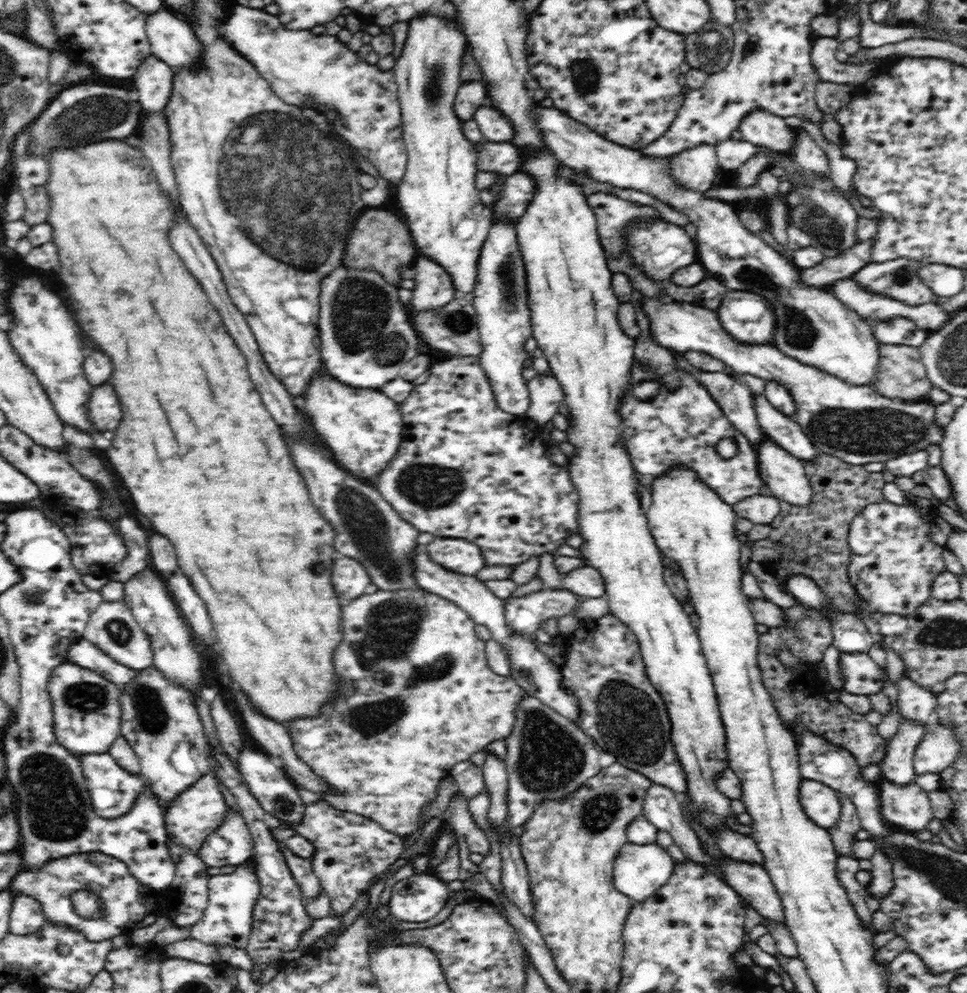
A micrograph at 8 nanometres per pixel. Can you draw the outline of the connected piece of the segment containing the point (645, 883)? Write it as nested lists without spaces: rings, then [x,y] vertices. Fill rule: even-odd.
[[[626,843],[613,864],[613,883],[616,890],[629,896],[633,902],[643,901],[646,897],[652,896],[674,872],[675,861],[665,848],[657,843],[632,844]]]

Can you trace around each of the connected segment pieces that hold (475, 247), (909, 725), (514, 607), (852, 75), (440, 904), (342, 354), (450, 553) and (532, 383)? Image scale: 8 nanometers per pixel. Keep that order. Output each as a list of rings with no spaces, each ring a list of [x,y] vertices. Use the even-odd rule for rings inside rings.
[[[422,16],[408,22],[408,34],[401,55],[393,66],[401,106],[402,134],[407,152],[405,175],[398,183],[398,202],[416,245],[418,255],[438,263],[452,277],[455,291],[460,296],[473,294],[477,282],[478,260],[487,240],[494,213],[491,205],[480,200],[475,174],[478,172],[477,144],[470,142],[462,130],[463,121],[454,111],[454,103],[460,88],[460,71],[467,38],[457,24],[448,19]]]
[[[906,718],[900,720],[898,732],[887,740],[887,751],[882,760],[882,779],[904,786],[916,780],[914,771],[914,752],[925,736],[925,726],[911,722]]]
[[[542,589],[523,597],[504,600],[506,625],[520,635],[531,635],[548,620],[573,614],[581,598],[568,589]]]
[[[819,37],[812,47],[811,61],[822,81],[856,86],[874,76],[875,68],[878,66],[876,61],[866,64],[862,62],[858,68],[838,61],[836,51],[839,43],[836,38]]]
[[[413,874],[393,886],[387,906],[397,920],[426,922],[446,906],[448,894],[448,885],[435,874]]]
[[[338,266],[322,282],[320,294],[320,355],[326,372],[354,388],[368,385],[379,389],[388,380],[400,377],[402,366],[415,358],[420,336],[410,322],[410,311],[398,297],[399,288],[390,285],[380,273]],[[340,288],[340,312],[332,316],[336,292]],[[334,318],[334,324],[328,324]]]
[[[436,537],[423,548],[432,562],[458,574],[475,576],[485,566],[481,548],[463,538]]]
[[[537,374],[527,381],[530,406],[525,412],[529,418],[529,425],[533,429],[542,429],[546,422],[550,422],[554,414],[558,413],[558,406],[563,402],[563,392],[559,382],[553,376]]]

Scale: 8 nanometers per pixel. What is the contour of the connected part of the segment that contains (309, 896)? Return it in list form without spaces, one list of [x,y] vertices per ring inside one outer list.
[[[272,828],[272,835],[277,839],[278,847],[283,852],[285,856],[288,868],[300,887],[302,898],[306,903],[310,903],[314,898],[320,894],[321,886],[319,878],[313,871],[311,865],[311,859],[300,858],[296,856],[284,843],[284,840],[290,836],[289,833],[285,832],[283,829]]]

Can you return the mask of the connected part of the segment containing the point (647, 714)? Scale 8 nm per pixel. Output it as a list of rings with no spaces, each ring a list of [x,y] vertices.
[[[612,613],[596,620],[580,621],[580,626],[565,636],[565,661],[560,666],[562,685],[579,700],[580,715],[576,725],[605,751],[616,757],[625,768],[634,770],[660,786],[667,786],[677,795],[688,790],[686,772],[671,741],[671,721],[664,699],[652,685],[643,663],[635,634]]]

